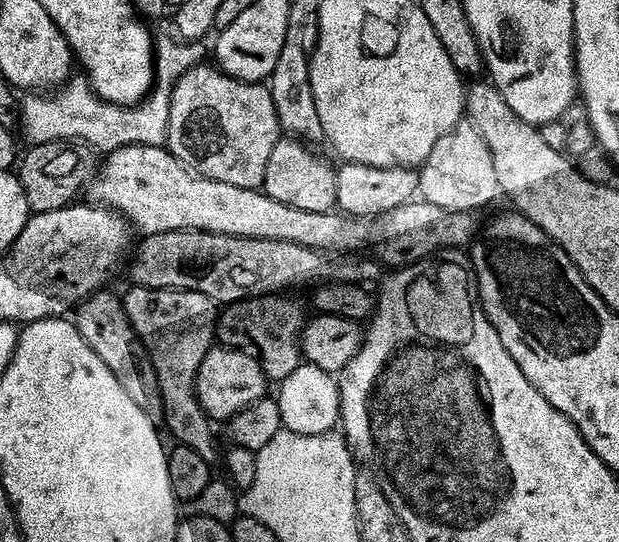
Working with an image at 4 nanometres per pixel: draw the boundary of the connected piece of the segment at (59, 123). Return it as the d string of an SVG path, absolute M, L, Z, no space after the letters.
M170 31L167 32L154 33L155 79L151 91L138 104L122 108L118 104L105 102L96 92L89 90L89 85L83 78L79 78L73 88L63 86L50 94L28 95L28 100L21 104L21 124L23 120L23 132L28 136L28 141L31 144L44 144L54 140L73 140L88 144L99 154L130 144L166 145L173 86L179 81L181 74L205 60L202 43L181 40Z

